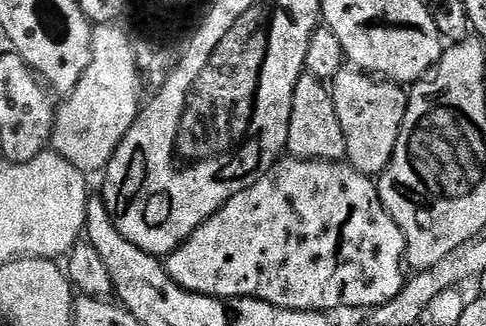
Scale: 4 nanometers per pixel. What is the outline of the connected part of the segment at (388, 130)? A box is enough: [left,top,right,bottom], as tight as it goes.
[329,68,408,174]

